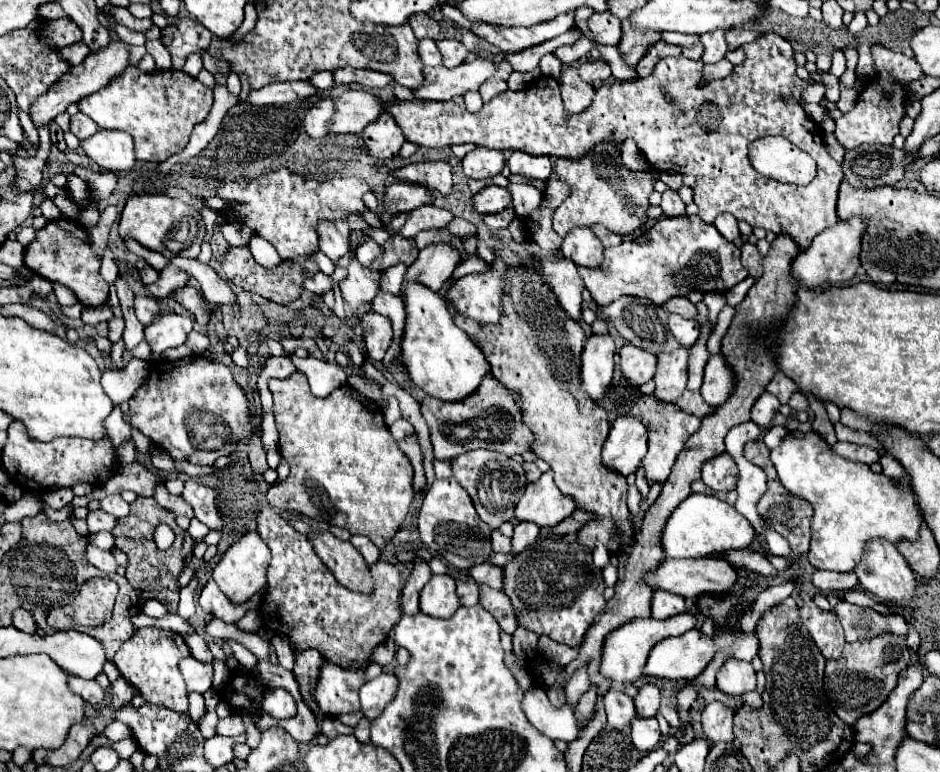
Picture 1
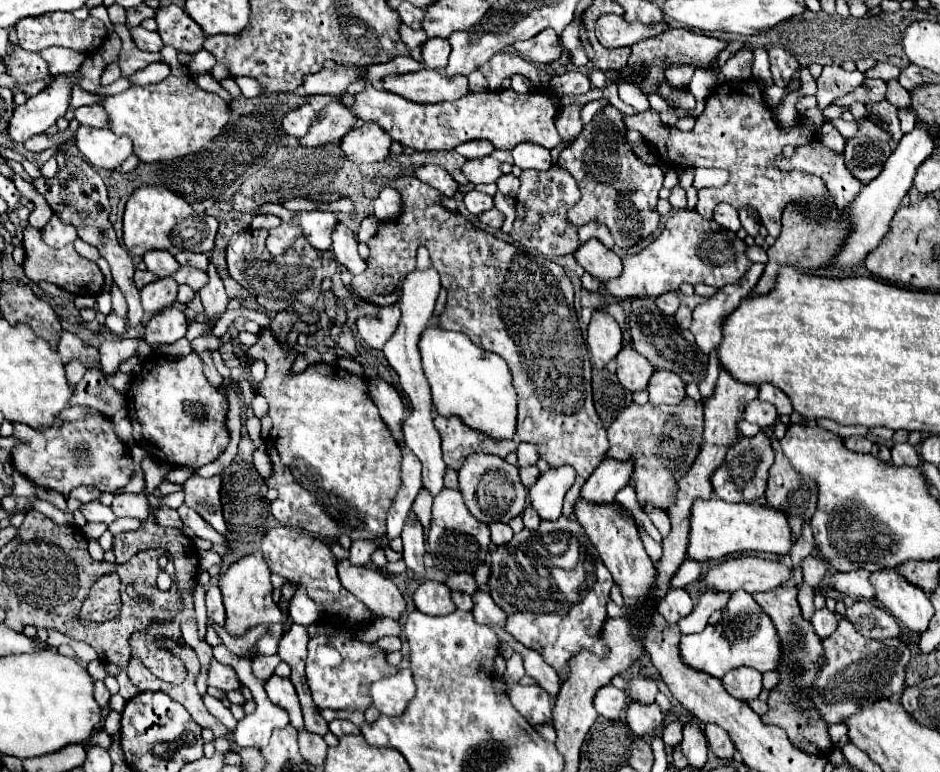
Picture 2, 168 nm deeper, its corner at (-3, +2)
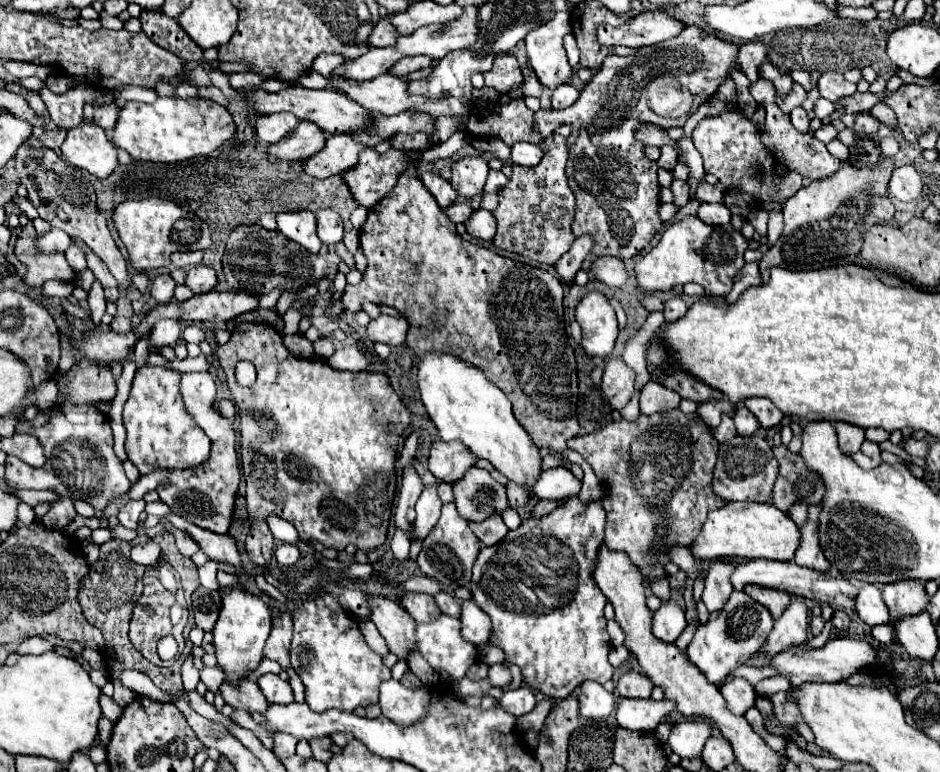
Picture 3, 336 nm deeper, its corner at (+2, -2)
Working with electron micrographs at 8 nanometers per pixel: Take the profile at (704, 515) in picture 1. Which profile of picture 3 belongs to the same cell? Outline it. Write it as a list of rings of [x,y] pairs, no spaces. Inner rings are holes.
[[[727,503],[721,509],[709,511],[707,523],[691,545],[691,553],[699,561],[713,561],[717,557],[743,557],[743,559],[775,559],[791,561],[799,547],[801,531],[793,519],[773,505],[761,503]]]

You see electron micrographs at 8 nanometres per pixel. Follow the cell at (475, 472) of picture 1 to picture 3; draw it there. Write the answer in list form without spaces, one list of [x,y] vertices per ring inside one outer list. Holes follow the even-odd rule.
[[[471,467],[463,479],[453,483],[453,493],[459,515],[469,521],[483,521],[507,507],[505,487],[479,467]]]

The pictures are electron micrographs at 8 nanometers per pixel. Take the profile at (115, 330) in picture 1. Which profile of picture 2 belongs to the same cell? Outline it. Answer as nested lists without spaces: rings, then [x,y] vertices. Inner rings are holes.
[[[114,285],[110,293],[112,293],[112,313],[116,313],[116,315],[120,315],[122,319],[126,319],[126,299],[124,299],[122,291]]]

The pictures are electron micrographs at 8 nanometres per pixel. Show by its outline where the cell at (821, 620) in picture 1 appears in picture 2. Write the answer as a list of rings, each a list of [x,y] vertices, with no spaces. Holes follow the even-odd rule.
[[[824,607],[824,609],[816,609],[814,611],[812,625],[814,625],[814,631],[816,631],[816,635],[820,639],[828,639],[838,629],[838,619],[836,619],[836,615],[832,611],[828,611]]]

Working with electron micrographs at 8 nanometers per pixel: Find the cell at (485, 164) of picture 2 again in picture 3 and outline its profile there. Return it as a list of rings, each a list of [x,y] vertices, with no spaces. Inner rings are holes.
[[[479,155],[463,157],[451,167],[451,187],[465,199],[471,199],[483,191],[487,181],[487,161]]]

